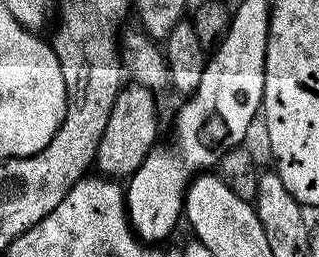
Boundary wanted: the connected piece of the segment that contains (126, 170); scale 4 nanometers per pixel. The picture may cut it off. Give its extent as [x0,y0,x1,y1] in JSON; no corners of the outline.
[94,83,157,179]

